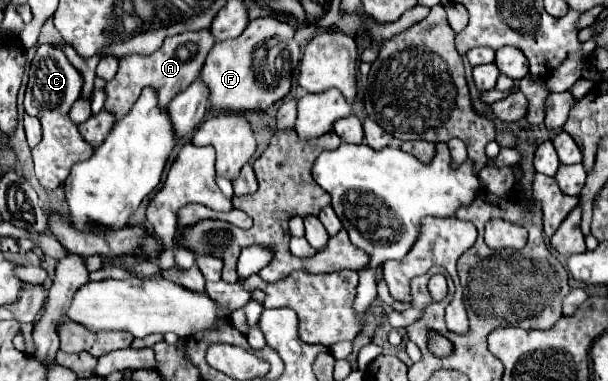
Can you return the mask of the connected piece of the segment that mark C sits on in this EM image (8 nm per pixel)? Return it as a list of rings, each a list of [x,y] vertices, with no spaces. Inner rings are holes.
[[[43,44],[37,48],[37,54],[31,62],[29,84],[25,92],[25,112],[41,120],[43,140],[33,148],[33,162],[37,180],[45,190],[55,190],[65,182],[69,170],[75,162],[87,160],[93,154],[93,146],[87,146],[83,136],[79,134],[77,124],[69,118],[69,110],[77,98],[81,98],[83,78],[65,58],[63,50],[51,44]]]

